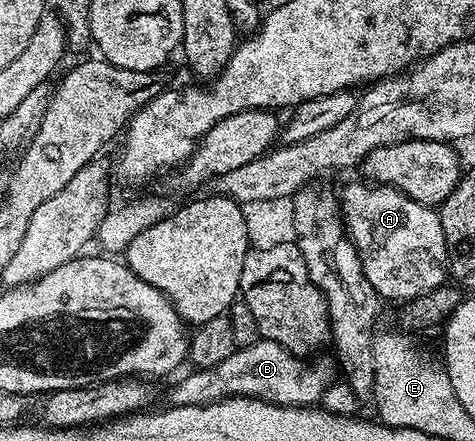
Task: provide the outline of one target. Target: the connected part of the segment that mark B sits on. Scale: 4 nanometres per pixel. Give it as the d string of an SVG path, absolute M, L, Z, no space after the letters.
M262 339L236 347L229 359L221 359L217 367L191 371L171 390L166 390L165 401L168 406L189 407L190 405L208 405L226 397L256 397L274 405L314 406L322 402L323 393L331 382L336 380L337 369L327 361L300 359L288 349L272 341Z

